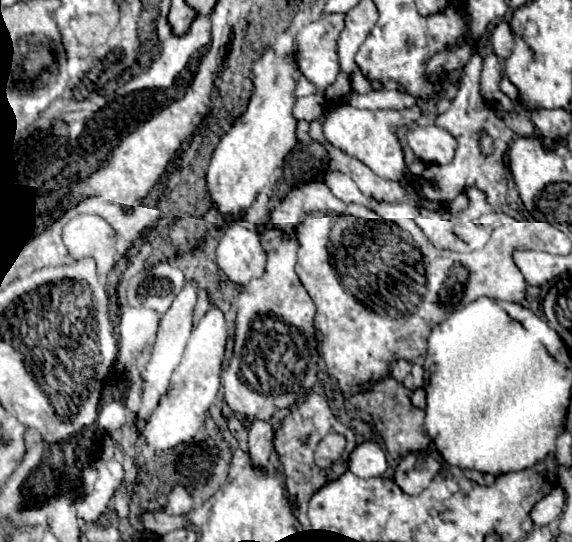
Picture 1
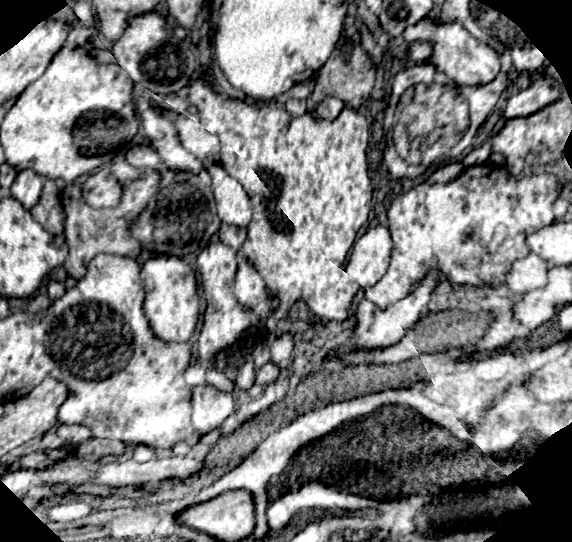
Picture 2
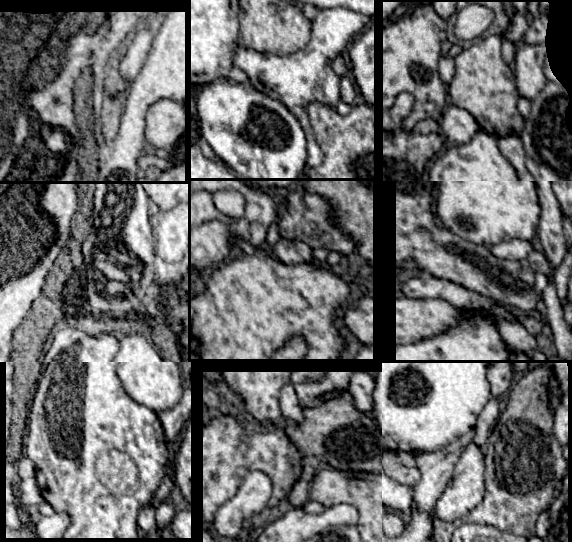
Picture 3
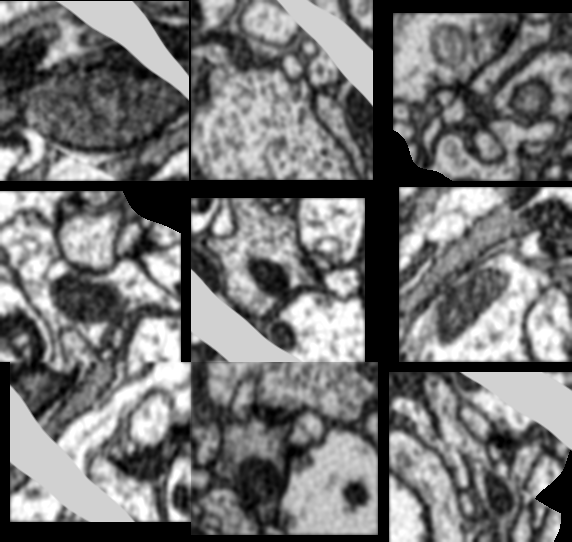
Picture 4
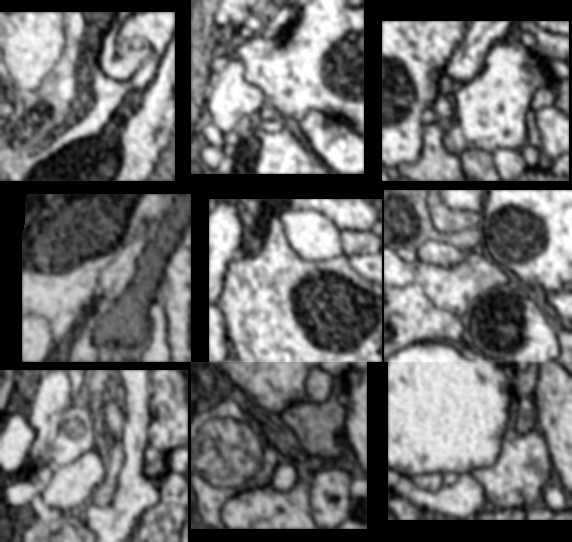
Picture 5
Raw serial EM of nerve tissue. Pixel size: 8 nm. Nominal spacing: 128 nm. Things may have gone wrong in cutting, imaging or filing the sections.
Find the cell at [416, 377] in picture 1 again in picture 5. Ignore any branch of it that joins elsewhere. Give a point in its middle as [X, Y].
[319, 383]

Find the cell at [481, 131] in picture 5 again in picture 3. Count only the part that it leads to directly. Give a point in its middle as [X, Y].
[406, 55]

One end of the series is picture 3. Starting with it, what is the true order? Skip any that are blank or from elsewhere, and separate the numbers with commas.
3, 4, 2, 5, 1

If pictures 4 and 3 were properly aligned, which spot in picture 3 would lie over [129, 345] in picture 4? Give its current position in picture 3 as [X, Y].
[364, 79]

